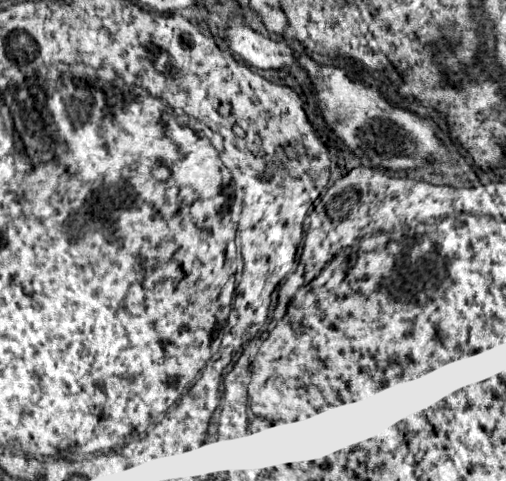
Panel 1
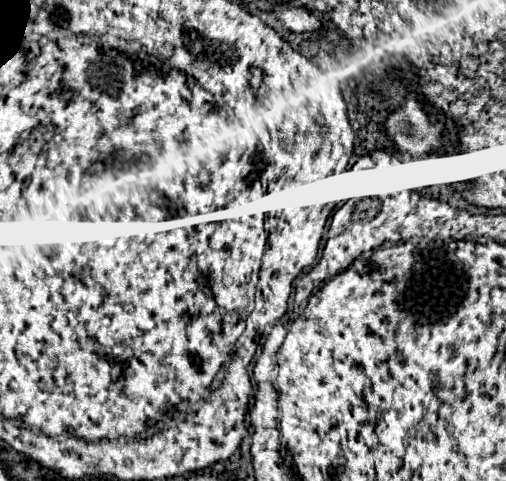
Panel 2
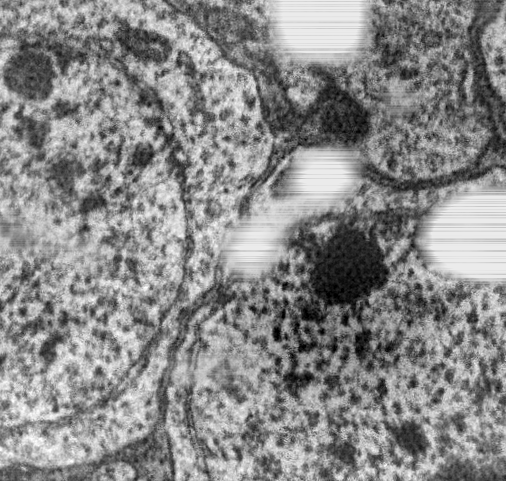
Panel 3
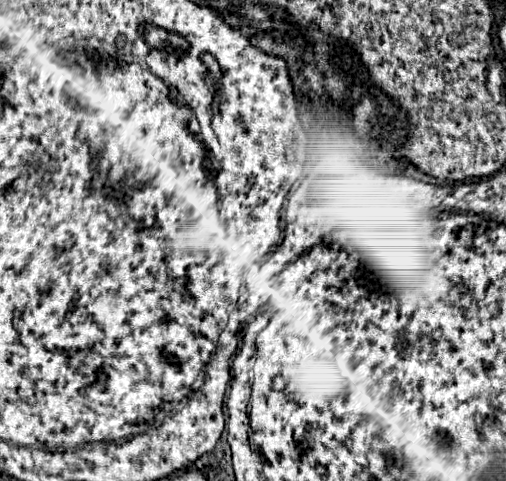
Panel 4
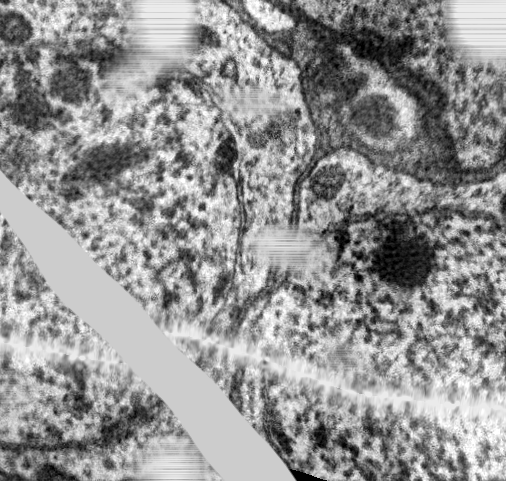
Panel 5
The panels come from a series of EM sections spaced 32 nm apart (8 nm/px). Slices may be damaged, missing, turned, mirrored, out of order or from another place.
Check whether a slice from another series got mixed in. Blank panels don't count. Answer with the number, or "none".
none

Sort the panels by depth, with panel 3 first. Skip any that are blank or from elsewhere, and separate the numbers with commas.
3, 4, 2, 5, 1

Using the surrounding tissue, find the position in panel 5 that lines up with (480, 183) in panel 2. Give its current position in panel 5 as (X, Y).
(449, 148)

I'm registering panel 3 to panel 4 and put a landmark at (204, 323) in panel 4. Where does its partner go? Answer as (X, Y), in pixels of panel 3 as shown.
(146, 308)

